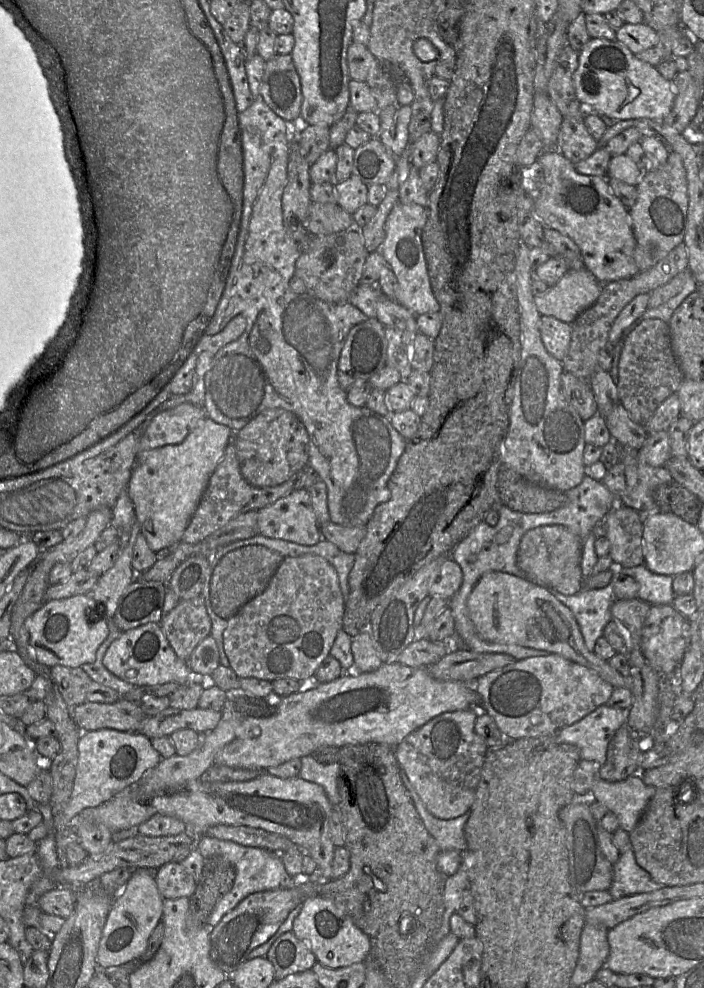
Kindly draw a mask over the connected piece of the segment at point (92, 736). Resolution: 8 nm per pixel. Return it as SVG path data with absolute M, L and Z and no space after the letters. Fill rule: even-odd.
M114 729L82 732L77 750L72 792L64 810L65 823L69 823L83 809L98 806L127 786L138 782L145 772L154 768L162 759L146 736Z

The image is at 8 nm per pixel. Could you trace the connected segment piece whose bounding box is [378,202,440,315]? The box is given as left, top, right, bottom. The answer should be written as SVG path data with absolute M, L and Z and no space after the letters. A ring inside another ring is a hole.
M398 202L387 217L385 222L385 239L378 248L378 251L382 254L398 281L399 286L394 301L414 315L439 313L440 310L431 288L424 256L422 232L427 218L426 208L417 204Z

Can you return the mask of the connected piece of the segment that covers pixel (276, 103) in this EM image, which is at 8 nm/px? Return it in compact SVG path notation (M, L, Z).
M276 54L270 60L265 61L261 78L259 95L279 117L284 119L289 126L300 122L302 90L299 75L295 69L291 55Z

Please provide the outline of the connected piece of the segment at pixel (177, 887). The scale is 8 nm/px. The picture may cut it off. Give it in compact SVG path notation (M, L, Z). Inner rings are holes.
M176 861L163 864L153 875L163 899L189 898L195 891L196 882L193 876Z

